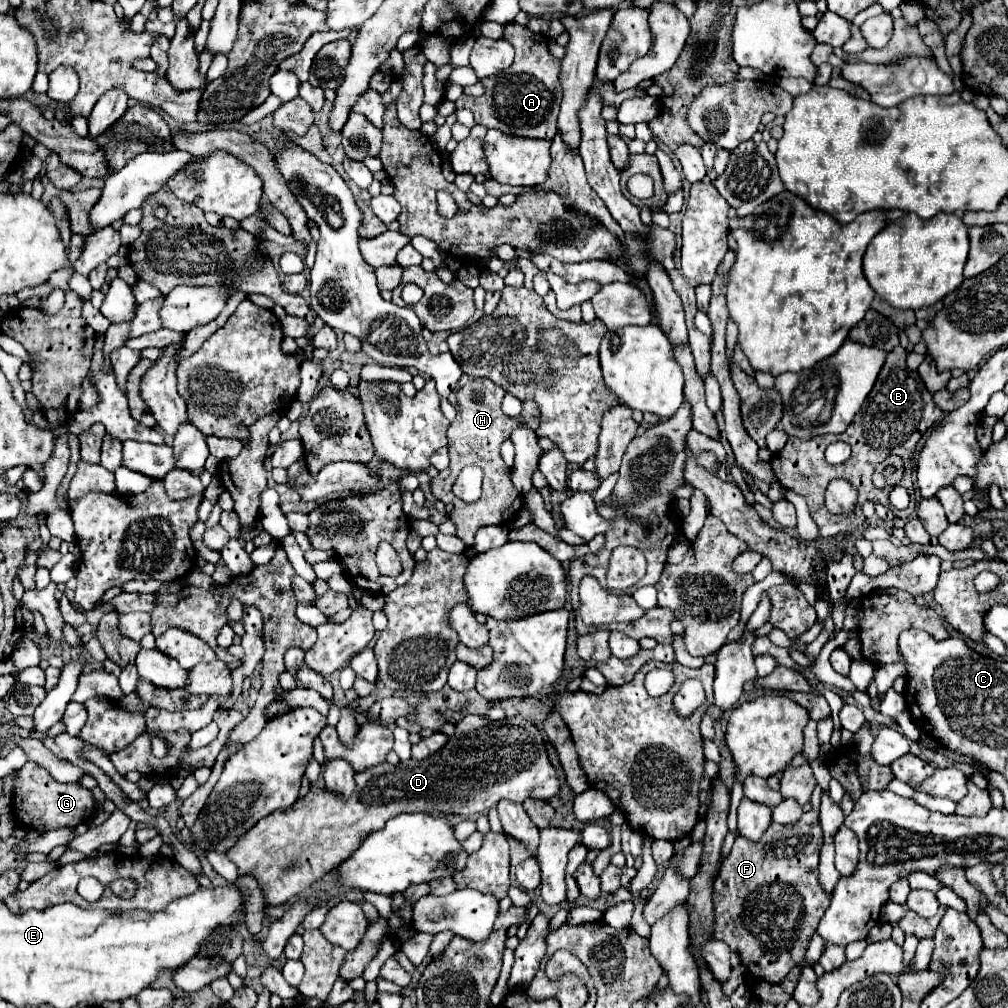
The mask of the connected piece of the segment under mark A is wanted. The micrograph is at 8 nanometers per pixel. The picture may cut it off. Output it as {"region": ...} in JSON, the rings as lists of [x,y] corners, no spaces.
{"region":[[[519,23],[505,25],[505,39],[515,47],[515,63],[489,79],[483,79],[485,95],[469,97],[461,95],[455,105],[457,109],[469,109],[475,115],[475,123],[511,133],[517,137],[531,139],[553,139],[557,131],[557,111],[561,101],[559,83],[559,59],[549,53],[547,37],[529,31]]]}

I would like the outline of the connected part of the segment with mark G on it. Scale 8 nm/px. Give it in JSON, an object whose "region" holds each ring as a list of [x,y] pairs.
{"region":[[[29,761],[17,773],[19,773],[19,781],[13,793],[13,811],[17,813],[17,817],[23,817],[23,821],[27,821],[25,823],[27,827],[33,827],[33,829],[77,827],[79,823],[85,823],[93,817],[95,797],[89,789],[81,787],[79,783],[57,783],[49,775],[49,771],[45,771],[41,765],[33,761]]]}

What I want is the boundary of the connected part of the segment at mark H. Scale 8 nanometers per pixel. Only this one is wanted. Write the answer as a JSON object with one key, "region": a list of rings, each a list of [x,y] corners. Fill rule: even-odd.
{"region":[[[467,375],[461,377],[459,385],[461,385],[461,389],[455,391],[455,401],[453,401],[453,393],[449,397],[449,401],[457,409],[457,417],[453,419],[453,423],[447,429],[449,451],[451,451],[451,475],[447,479],[431,479],[429,485],[431,485],[431,493],[435,499],[439,499],[443,503],[453,503],[453,511],[449,513],[449,519],[457,525],[457,537],[467,547],[471,547],[473,537],[479,527],[507,525],[511,521],[511,517],[523,507],[523,497],[511,485],[511,473],[509,473],[509,467],[505,465],[505,461],[501,459],[499,449],[501,449],[501,443],[511,437],[511,431],[519,423],[527,423],[531,429],[537,429],[539,427],[539,411],[537,411],[537,403],[533,403],[531,399],[525,399],[523,413],[519,417],[507,417],[501,409],[505,391],[499,385],[491,383],[489,379],[475,379],[475,377],[467,377]],[[473,463],[483,469],[483,495],[475,503],[465,503],[451,493],[451,485],[455,483],[455,477],[459,475],[459,471],[465,465],[473,465]]]}

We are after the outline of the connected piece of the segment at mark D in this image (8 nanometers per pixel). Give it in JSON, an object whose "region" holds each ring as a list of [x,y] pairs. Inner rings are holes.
{"region":[[[467,715],[455,725],[455,733],[449,737],[449,741],[427,759],[407,759],[399,761],[397,765],[381,763],[369,771],[361,771],[355,775],[355,791],[349,797],[341,797],[329,789],[311,787],[311,791],[293,803],[293,807],[285,811],[273,811],[273,815],[267,815],[255,827],[251,827],[251,831],[237,841],[227,857],[237,865],[239,875],[251,873],[257,877],[267,905],[283,905],[291,897],[309,889],[315,881],[349,857],[367,833],[383,829],[383,825],[399,813],[445,813],[477,817],[487,814],[501,799],[515,803],[523,803],[531,797],[539,801],[551,801],[559,795],[559,791],[561,783],[557,779],[555,767],[549,761],[545,735],[537,725],[521,715],[501,721],[491,721],[485,715]]]}

